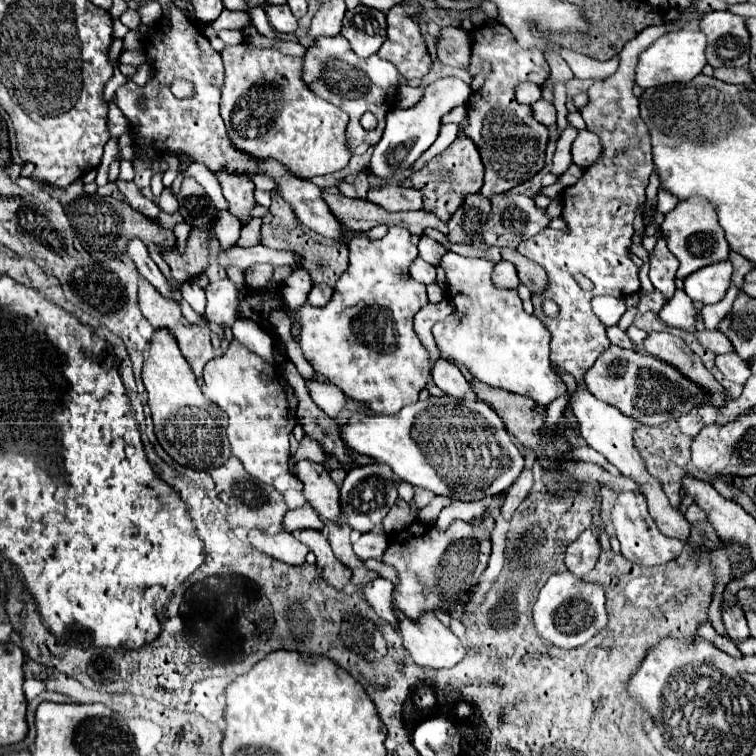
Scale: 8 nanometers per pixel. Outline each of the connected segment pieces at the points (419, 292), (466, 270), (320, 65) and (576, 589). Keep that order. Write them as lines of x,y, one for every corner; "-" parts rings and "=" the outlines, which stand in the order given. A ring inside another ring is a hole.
392,226
380,240
352,238
348,242
348,248
350,266
340,276
332,300
322,308
304,304
298,310
296,318
302,324
300,348
304,350
304,356
312,364
312,368
334,382
340,390
344,390
348,398
366,404
374,414
396,414
404,406
418,400
418,394
426,388
430,378
428,350
412,328
414,314
424,304
428,304
426,286
406,276
410,260
418,256
418,248
410,242
410,232
400,226
=
446,252
442,256
440,266
446,270
452,298
464,296
466,300
466,302
454,302
456,310
452,312
452,316
444,318
442,322
436,322
432,328
432,334
436,338
438,348
442,350
442,356
464,366
466,372
470,372
474,378
486,384
530,396
542,406
548,406
558,396
566,394
566,384
550,368
550,332
546,332
546,326
536,316
530,316
522,310
522,300
518,298
516,290
498,290
492,284
490,274
494,264
482,258
466,258
=
322,36
322,40
314,40
314,44
304,54
304,68
302,68
302,80
306,86
320,98
328,100
330,104
342,108
348,116
348,128
346,128
346,146
350,148
350,154
364,154
368,148
376,146
382,138
386,114
396,106
398,96
398,70
392,62
374,56
358,58
350,44
344,40
344,36
-
364,112
372,112
378,118
378,126
370,132
366,132
360,126
360,116
=
570,570
552,574
542,586
538,600
534,604
534,624
540,638
552,642
560,648
576,648
590,638
594,638
608,624
608,612
604,608
606,596
604,588
594,582
584,582

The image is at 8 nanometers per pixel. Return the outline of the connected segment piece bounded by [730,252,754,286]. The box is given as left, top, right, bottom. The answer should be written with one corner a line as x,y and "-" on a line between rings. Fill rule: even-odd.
730,252
730,262
734,264
734,274
732,274
732,284
736,286
742,286
742,280
744,280
744,274
750,272
754,268
754,264
746,258
742,258
738,252

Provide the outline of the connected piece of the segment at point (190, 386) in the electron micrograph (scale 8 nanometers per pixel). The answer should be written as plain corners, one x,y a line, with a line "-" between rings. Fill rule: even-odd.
156,330
150,340
150,356
142,366
142,382
148,392
148,406
152,410
154,434
160,446
182,466
194,470
208,470
222,466
230,458
230,444
226,438
228,416
218,406
204,398
196,384
190,364
182,356
178,342
166,330

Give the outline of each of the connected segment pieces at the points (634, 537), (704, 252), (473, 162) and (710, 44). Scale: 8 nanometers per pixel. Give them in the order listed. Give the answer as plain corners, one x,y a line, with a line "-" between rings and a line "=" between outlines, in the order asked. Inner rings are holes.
622,492
616,498
614,510
612,510
612,524
614,524
614,532
622,544
622,554
624,558
628,558
634,564
640,566
658,566
658,564
666,564
674,558
678,558
684,550
682,542
676,538
668,538
662,532
658,532
658,526
654,524
654,520
648,514
648,506
646,506
646,498
642,494
636,492
=
690,196
686,200
680,200
676,204
676,208
666,214
666,220
660,226
660,232
666,240
668,250
680,260
680,268
676,274
680,280
684,280
692,272
696,272
708,264
716,264
716,262
726,260
724,228
718,224
716,208
706,198
-
710,228
712,228
712,232
710,232
-
694,234
696,234
696,238
694,238
=
460,130
458,138
440,156
434,156
420,172
414,172
410,178
406,178
404,186
422,192
424,200
422,210
434,212
442,222
448,222
450,216
464,204
466,194
480,192
482,180
484,180
484,164
480,160
480,154
474,142
=
728,10
708,12
700,18
700,30
706,34
706,60
712,68
742,68
750,60
750,34
746,20

